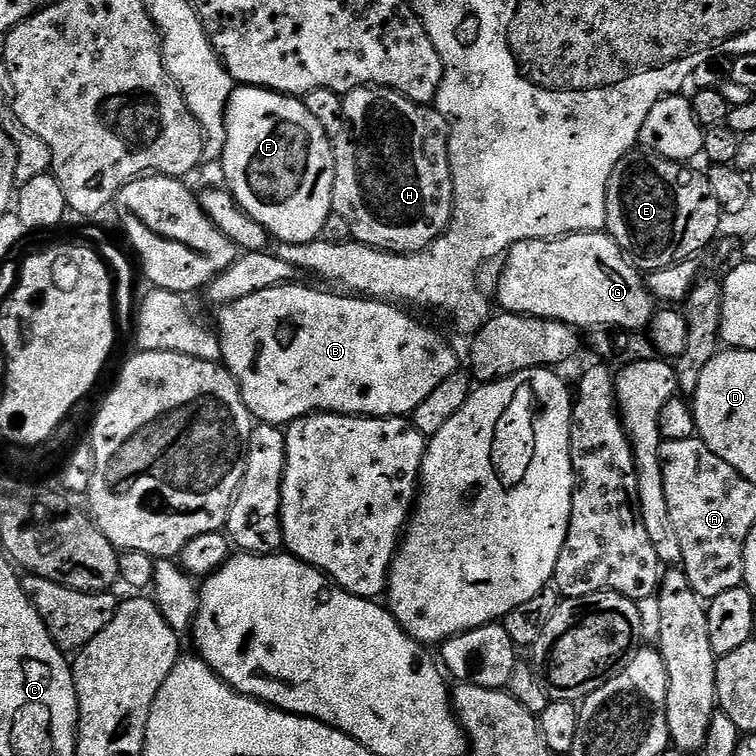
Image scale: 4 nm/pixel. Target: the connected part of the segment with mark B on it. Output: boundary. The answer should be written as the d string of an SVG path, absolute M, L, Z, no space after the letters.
M300 283L258 290L219 309L223 367L235 378L244 405L259 423L287 426L303 416L322 412L338 416L407 417L418 402L438 387L442 378L457 371L455 350L438 333L407 316L403 307L356 294L335 296Z

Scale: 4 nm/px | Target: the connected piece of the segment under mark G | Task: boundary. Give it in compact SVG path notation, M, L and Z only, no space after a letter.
M607 231L603 232L575 232L573 236L562 236L559 240L523 240L514 245L514 247L508 249L506 255L503 257L502 265L504 264L504 269L500 272L500 277L496 280L496 296L494 292L494 300L496 300L501 305L499 306L505 312L513 312L519 316L533 316L534 318L542 318L543 320L561 320L564 324L570 324L573 328L577 330L583 330L583 328L588 328L587 330L644 330L649 327L652 323L652 317L654 315L654 301L652 299L652 293L649 292L645 277L641 275L637 269L633 268L631 264L628 263L628 257L620 251L620 247L616 245L616 240L609 236Z

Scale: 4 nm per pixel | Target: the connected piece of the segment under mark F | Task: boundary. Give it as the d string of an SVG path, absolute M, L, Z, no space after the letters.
M236 86L233 87L230 98L228 99L228 109L224 115L224 121L226 122L226 146L224 147L224 155L222 157L225 180L223 183L226 185L227 191L232 193L233 198L236 199L241 210L246 214L250 214L250 218L254 218L254 222L261 224L273 241L281 240L279 242L281 245L303 246L311 240L321 239L325 235L324 227L328 224L328 216L331 217L333 215L332 195L334 194L336 153L334 151L333 141L324 133L322 126L318 126L318 118L314 118L314 114L310 114L310 110L306 110L303 99L297 98L292 94L271 92L269 88Z

